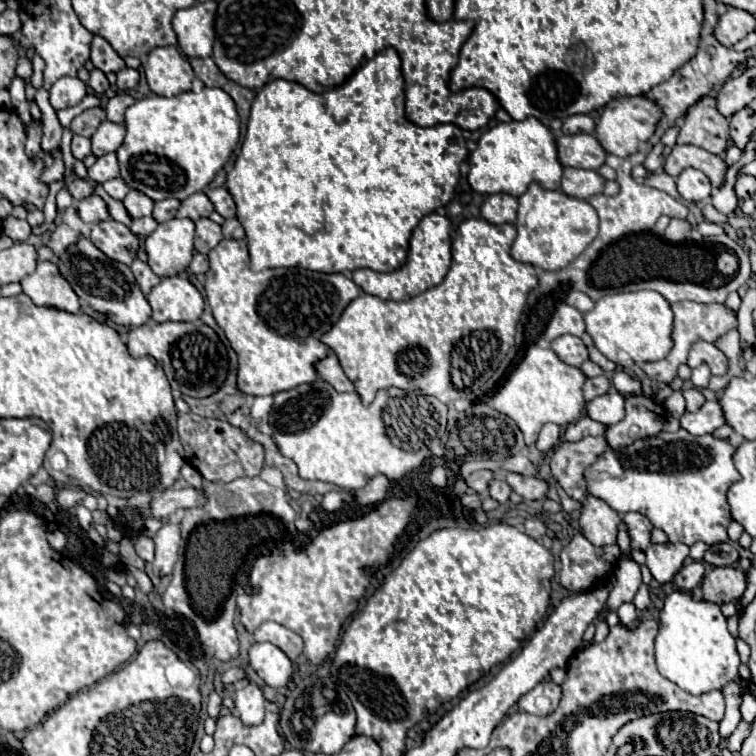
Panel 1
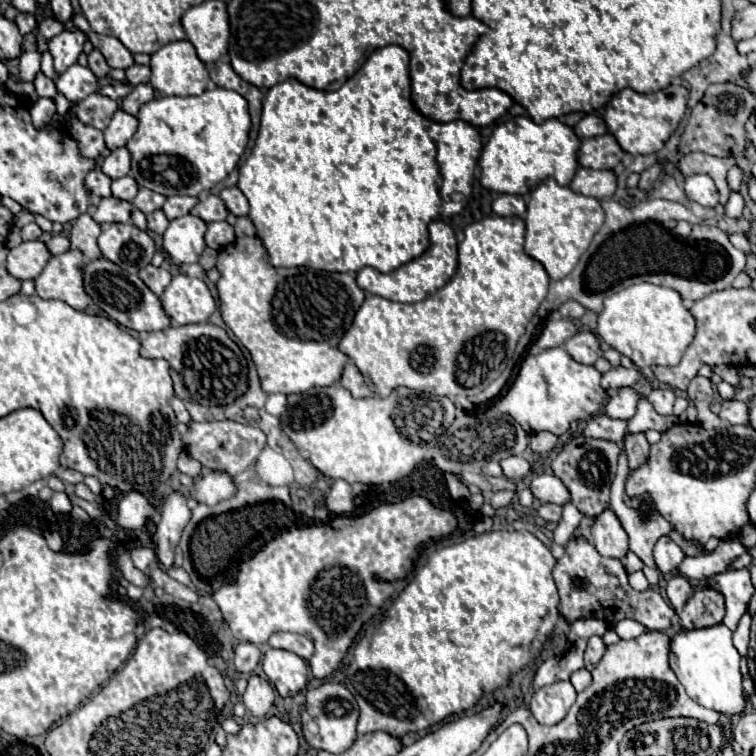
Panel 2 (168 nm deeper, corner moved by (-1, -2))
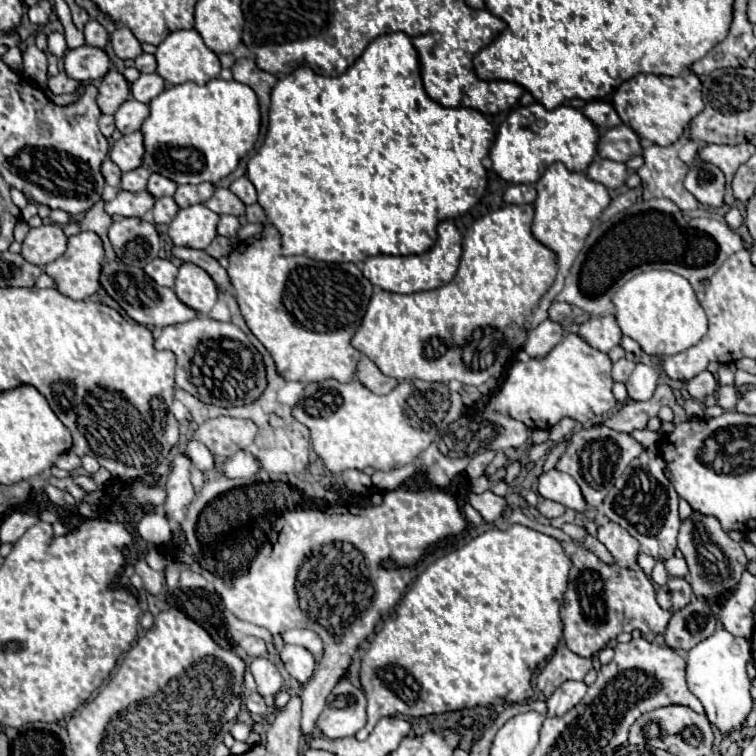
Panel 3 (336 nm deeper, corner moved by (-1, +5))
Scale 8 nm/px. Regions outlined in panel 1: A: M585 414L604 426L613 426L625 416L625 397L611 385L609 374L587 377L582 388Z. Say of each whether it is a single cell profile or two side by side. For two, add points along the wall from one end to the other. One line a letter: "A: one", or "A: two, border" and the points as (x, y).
A: two, border (610, 384), (605, 393), (595, 397), (586, 404)

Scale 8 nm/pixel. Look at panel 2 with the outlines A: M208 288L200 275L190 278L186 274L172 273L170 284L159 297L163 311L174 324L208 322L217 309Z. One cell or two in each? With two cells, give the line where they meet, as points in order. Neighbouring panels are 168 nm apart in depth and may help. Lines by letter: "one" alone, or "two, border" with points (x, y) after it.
A: one

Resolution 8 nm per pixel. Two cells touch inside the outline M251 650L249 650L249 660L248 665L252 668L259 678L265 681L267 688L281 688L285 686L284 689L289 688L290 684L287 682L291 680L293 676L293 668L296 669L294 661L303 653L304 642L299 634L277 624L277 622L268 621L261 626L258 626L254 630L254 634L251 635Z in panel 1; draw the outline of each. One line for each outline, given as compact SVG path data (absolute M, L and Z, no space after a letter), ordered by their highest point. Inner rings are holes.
M268 621L254 630L251 635L254 643L267 642L280 648L287 657L296 661L298 656L303 653L304 642L299 634L277 624L277 622Z
M251 642L249 650L248 665L252 668L259 678L265 681L267 688L289 688L287 682L293 676L293 668L296 669L292 661L280 648L267 642Z

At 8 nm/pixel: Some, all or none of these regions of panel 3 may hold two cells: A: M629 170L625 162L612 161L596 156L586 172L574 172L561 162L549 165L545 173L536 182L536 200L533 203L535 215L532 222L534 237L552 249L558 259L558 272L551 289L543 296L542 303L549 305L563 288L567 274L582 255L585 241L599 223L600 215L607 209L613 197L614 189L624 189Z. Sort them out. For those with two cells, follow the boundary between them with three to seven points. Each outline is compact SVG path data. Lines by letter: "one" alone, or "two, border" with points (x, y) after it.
A: two, border (586, 172), (585, 174), (589, 178), (601, 182), (612, 191)

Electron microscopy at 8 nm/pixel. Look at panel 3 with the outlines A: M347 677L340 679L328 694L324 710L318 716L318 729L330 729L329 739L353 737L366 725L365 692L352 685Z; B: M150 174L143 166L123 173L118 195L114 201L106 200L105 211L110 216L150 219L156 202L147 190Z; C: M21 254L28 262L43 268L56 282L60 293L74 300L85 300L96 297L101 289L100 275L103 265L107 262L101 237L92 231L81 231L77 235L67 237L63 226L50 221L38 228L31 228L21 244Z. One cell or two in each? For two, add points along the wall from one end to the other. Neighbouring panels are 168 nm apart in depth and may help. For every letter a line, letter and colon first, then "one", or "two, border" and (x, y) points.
A: one
B: two, border (119, 189), (133, 192), (146, 190)
C: two, border (69, 238), (63, 253), (42, 267)

